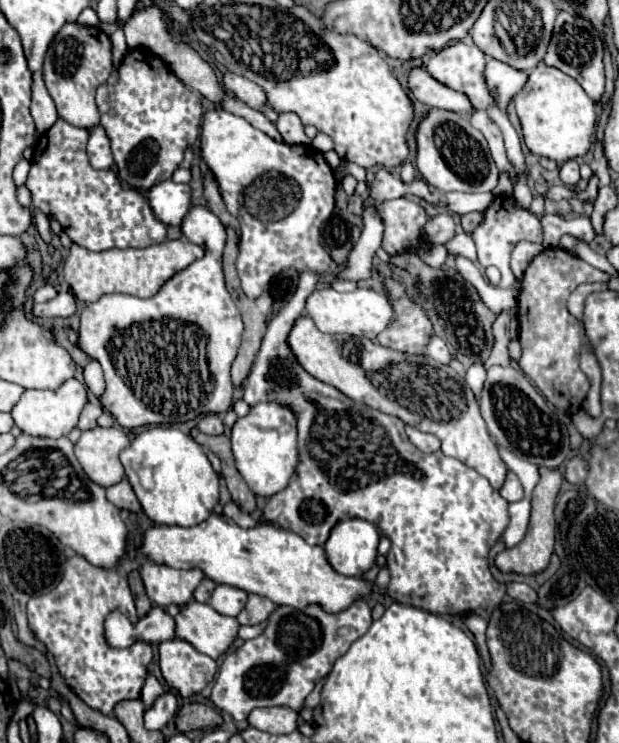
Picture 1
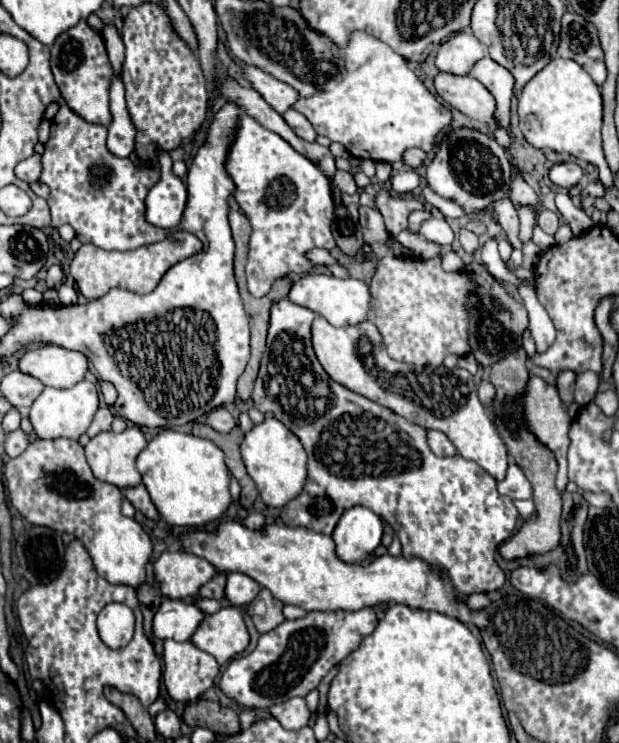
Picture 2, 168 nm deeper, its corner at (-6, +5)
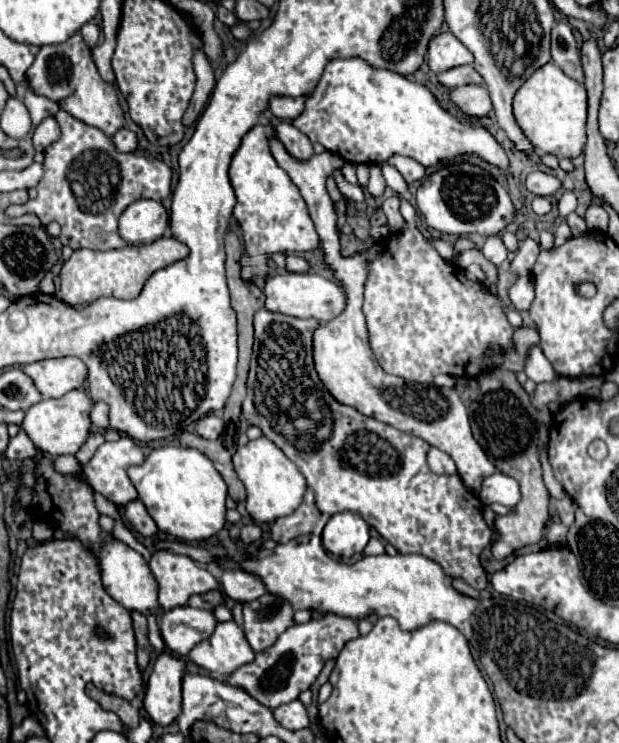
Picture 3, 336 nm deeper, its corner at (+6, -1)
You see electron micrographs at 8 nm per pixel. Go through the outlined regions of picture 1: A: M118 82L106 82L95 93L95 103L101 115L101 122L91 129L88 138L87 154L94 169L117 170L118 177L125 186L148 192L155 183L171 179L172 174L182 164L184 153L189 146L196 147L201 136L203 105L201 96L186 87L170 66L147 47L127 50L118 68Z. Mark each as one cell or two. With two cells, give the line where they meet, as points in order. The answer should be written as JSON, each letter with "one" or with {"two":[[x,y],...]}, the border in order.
{"A":{"two":[[99,123],[109,138],[114,167]]}}

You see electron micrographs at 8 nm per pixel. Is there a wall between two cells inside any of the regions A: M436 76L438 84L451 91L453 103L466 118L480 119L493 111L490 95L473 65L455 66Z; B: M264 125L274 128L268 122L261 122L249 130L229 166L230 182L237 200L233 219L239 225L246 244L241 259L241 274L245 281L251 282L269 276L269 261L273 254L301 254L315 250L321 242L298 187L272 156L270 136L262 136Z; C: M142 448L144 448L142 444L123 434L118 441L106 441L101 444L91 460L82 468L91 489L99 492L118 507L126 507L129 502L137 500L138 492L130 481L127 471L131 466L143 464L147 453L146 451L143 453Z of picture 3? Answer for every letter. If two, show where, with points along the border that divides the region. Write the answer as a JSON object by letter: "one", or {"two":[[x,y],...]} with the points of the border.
{"A":{"two":[[482,84],[467,83],[450,90]]},"B":"one","C":"one"}

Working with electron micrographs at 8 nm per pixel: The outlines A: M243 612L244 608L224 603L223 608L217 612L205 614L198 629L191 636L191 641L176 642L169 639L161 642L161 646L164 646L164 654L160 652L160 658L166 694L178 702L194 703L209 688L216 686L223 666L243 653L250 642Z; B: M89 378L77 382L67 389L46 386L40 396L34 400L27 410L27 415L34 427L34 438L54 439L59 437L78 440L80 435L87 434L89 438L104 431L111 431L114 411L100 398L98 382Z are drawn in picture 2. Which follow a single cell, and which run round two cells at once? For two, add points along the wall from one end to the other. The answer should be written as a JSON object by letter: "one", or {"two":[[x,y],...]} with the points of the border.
{"A":{"two":[[191,641],[202,650],[207,651],[222,667]]},"B":{"two":[[100,399],[93,416],[85,432]]}}

